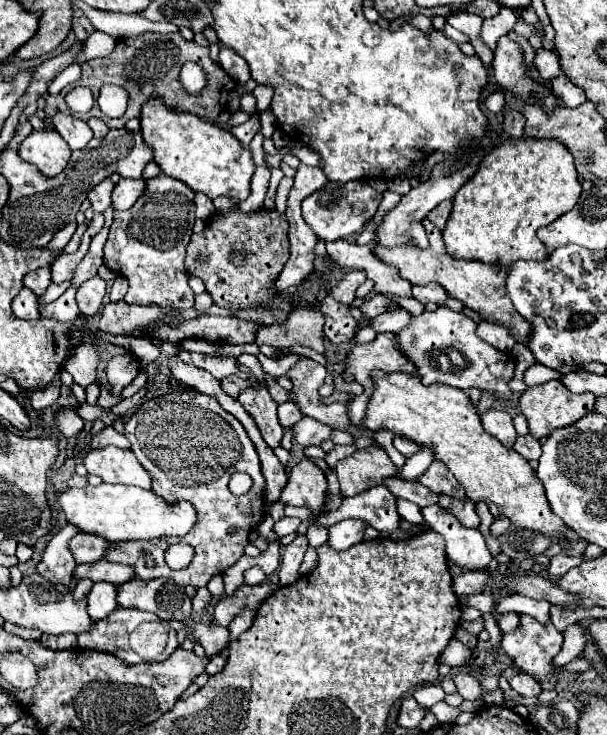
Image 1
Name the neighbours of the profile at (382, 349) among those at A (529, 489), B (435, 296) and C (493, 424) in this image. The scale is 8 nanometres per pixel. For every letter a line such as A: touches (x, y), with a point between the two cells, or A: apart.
A: touches (397, 372)
B: apart
C: apart

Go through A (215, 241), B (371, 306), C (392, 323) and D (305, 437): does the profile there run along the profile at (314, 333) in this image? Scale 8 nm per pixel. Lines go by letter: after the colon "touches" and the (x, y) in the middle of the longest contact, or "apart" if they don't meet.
A: touches (288, 315)
B: apart
C: apart
D: apart

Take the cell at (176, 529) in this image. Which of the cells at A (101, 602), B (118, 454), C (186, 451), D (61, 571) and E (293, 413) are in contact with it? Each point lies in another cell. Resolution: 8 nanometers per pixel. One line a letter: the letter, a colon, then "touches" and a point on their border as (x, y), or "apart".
A: apart
B: touches (128, 484)
C: touches (164, 535)
D: touches (73, 526)
E: apart

